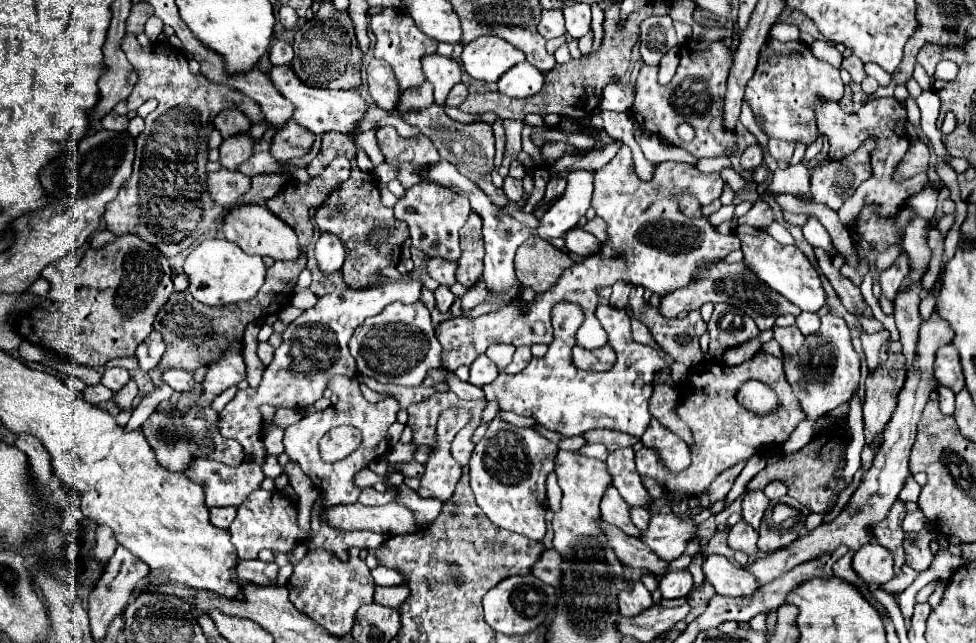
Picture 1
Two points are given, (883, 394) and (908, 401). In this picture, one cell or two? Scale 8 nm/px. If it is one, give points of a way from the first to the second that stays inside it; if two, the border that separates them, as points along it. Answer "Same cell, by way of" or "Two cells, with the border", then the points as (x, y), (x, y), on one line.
Two cells, with the border (881, 439), (884, 437), (884, 431), (886, 425), (890, 422), (890, 417), (893, 417), (896, 410), (899, 392), (903, 389), (906, 380), (907, 368)

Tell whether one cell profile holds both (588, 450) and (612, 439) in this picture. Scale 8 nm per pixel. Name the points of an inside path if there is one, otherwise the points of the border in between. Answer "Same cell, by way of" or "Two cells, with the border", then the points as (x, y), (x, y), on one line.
Two cells, with the border (586, 443), (604, 444), (610, 453)

